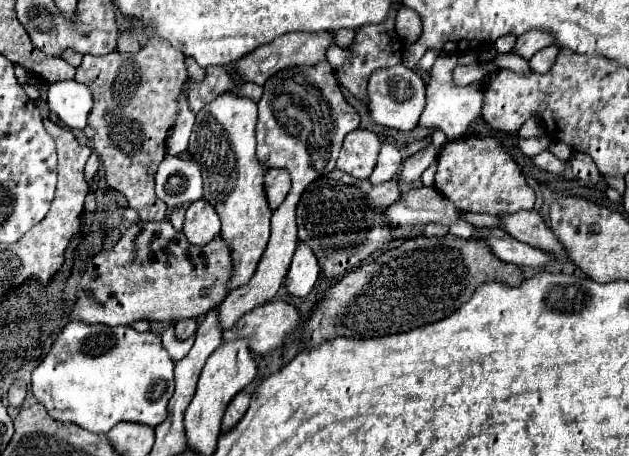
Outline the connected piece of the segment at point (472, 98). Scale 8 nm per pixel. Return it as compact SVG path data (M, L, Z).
M441 53L431 69L431 81L427 85L427 101L425 109L421 113L419 125L423 127L439 127L447 139L457 139L465 135L467 127L481 117L483 113L483 93L471 85L457 87L451 81L451 71L457 65L457 55L455 53Z

